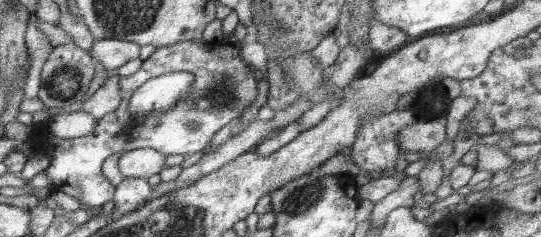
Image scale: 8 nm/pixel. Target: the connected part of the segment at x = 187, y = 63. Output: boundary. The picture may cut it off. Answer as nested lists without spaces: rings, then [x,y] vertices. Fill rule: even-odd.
[[[201,37],[201,39],[195,39],[195,41],[183,41],[156,48],[151,56],[142,62],[137,72],[129,76],[120,76],[121,104],[119,104],[117,110],[105,114],[100,121],[97,121],[93,131],[84,137],[62,139],[53,135],[46,125],[37,126],[28,139],[33,142],[35,152],[51,153],[51,164],[43,170],[52,180],[49,190],[65,192],[65,194],[77,198],[86,208],[92,206],[102,207],[105,202],[113,200],[115,192],[113,184],[102,174],[102,164],[109,156],[117,154],[117,152],[124,153],[137,148],[152,148],[166,157],[171,156],[171,154],[195,154],[195,152],[206,150],[215,136],[219,132],[228,129],[233,121],[239,120],[257,98],[258,81],[253,75],[253,71],[249,69],[249,65],[239,55],[233,56],[233,58],[223,58],[222,55],[219,55],[221,46],[223,46],[222,41],[208,42]],[[173,72],[190,72],[194,76],[191,91],[185,98],[179,99],[177,105],[171,107],[169,111],[149,111],[149,113],[137,115],[131,115],[127,111],[127,104],[129,104],[133,92],[139,86],[143,86],[150,78]]]

